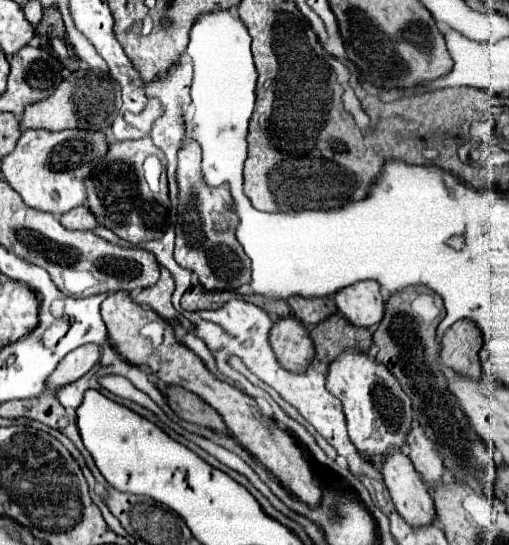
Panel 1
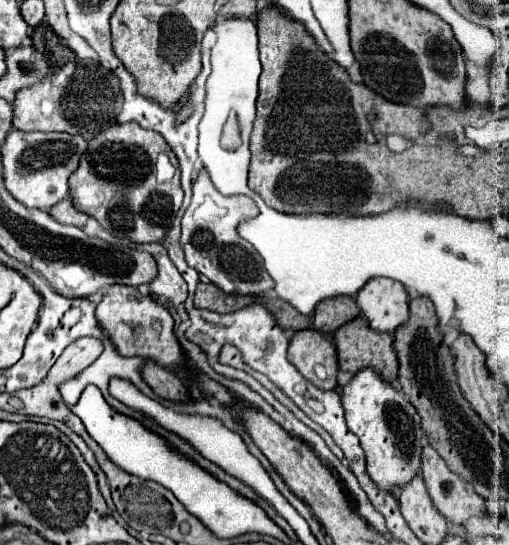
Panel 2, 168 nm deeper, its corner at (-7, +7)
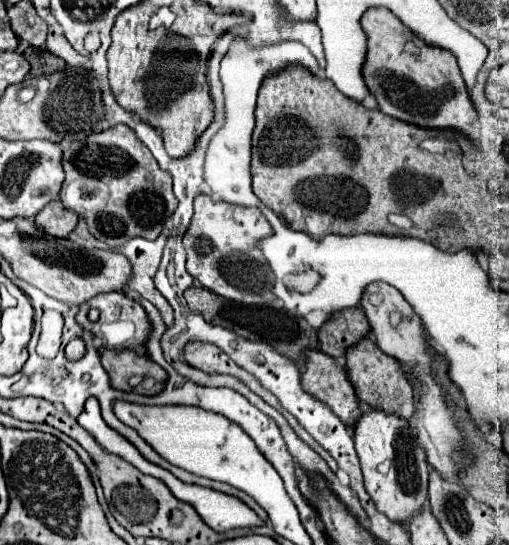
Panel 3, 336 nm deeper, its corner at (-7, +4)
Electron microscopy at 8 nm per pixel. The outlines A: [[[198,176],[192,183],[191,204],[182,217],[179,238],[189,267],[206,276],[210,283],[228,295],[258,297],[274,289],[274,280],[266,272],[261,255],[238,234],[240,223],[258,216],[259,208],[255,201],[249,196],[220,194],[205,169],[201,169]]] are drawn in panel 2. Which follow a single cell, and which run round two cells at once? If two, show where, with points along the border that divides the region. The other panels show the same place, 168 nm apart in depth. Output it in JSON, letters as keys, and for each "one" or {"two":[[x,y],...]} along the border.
{"A":"one"}

